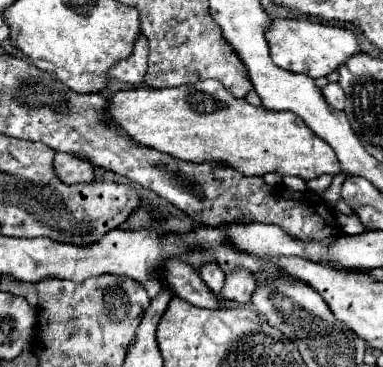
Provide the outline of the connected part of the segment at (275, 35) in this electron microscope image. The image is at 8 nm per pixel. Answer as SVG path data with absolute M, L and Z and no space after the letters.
M274 18L266 36L270 44L270 56L280 68L288 72L296 72L296 74L306 74L310 78L328 76L336 72L342 64L346 64L348 58L360 54L358 36L352 30L318 24L310 20Z

